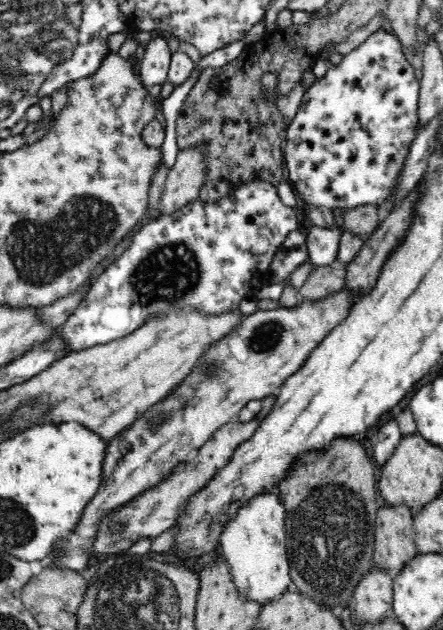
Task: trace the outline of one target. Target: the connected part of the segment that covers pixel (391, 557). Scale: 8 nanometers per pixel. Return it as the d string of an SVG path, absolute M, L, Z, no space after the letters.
M403 503L398 505L383 504L376 512L373 564L387 569L392 577L418 552L415 542L414 518L412 517L412 513L411 508L403 505Z

